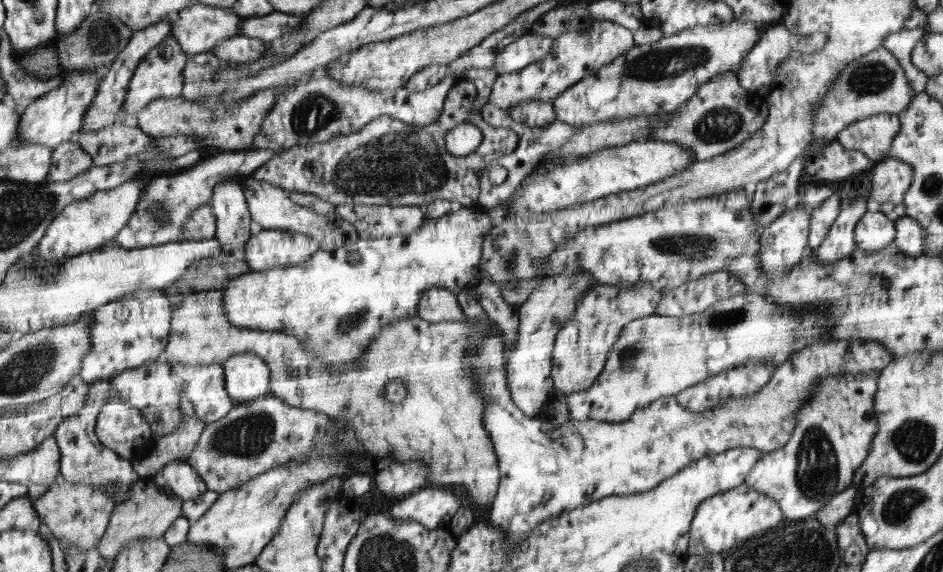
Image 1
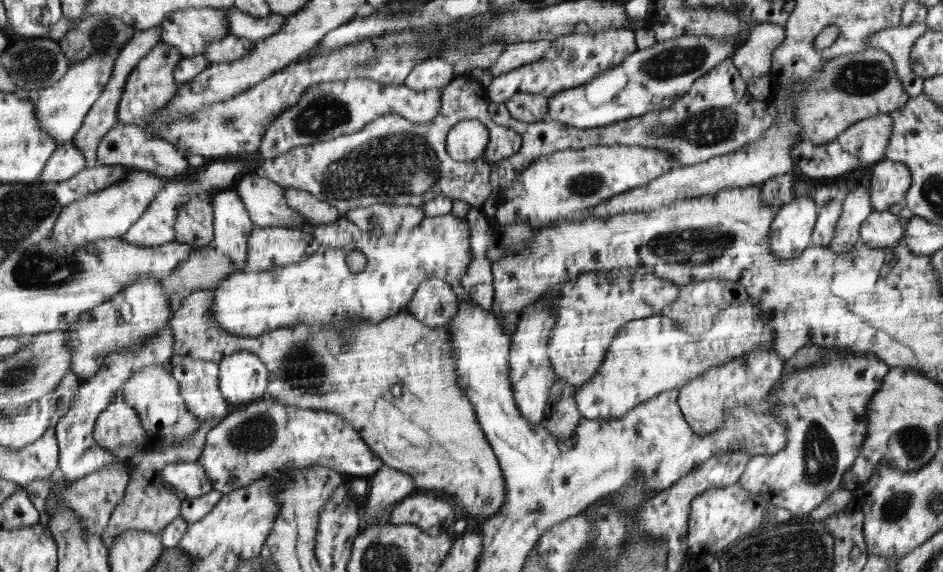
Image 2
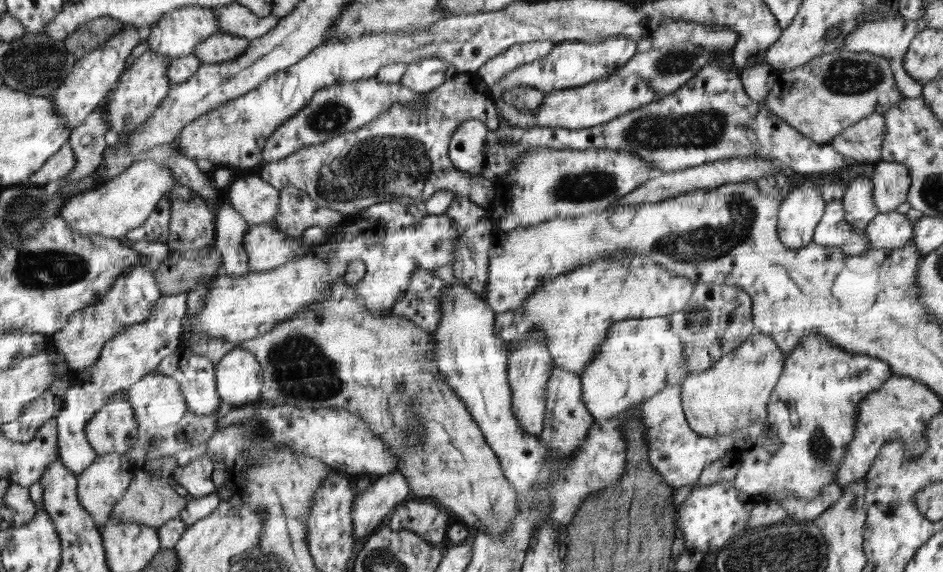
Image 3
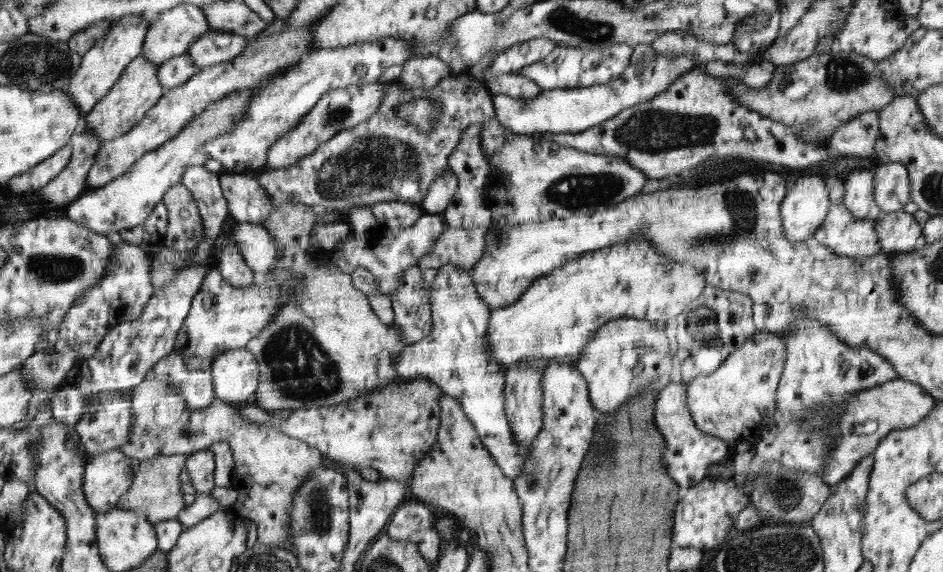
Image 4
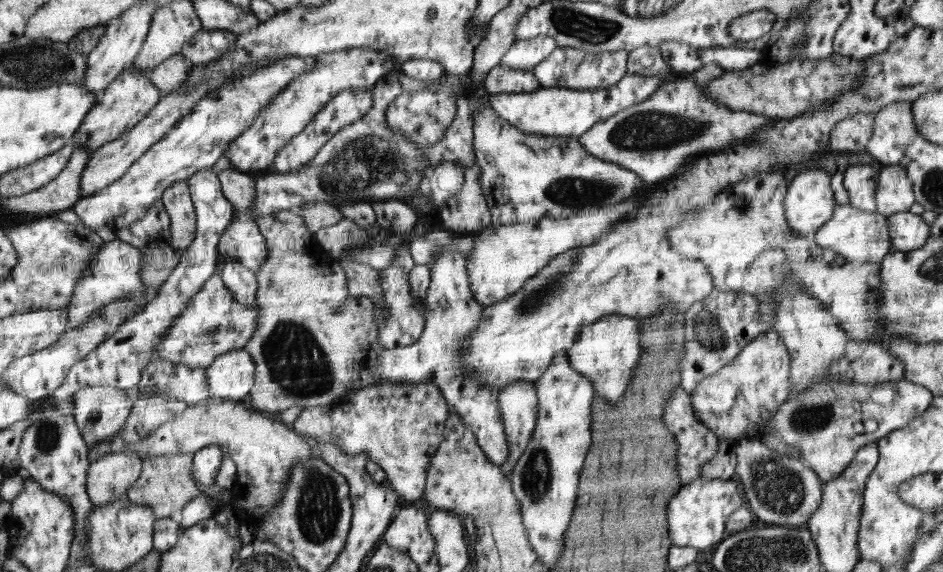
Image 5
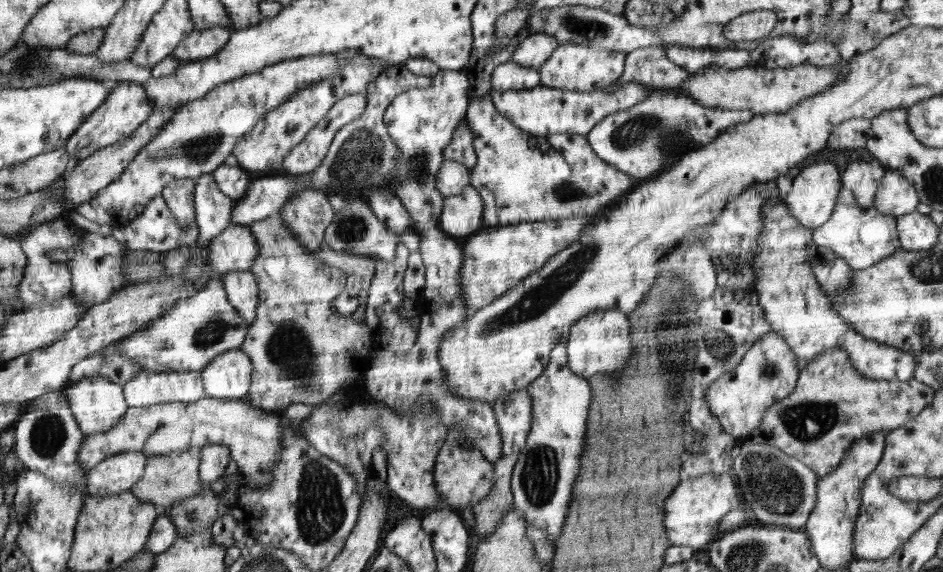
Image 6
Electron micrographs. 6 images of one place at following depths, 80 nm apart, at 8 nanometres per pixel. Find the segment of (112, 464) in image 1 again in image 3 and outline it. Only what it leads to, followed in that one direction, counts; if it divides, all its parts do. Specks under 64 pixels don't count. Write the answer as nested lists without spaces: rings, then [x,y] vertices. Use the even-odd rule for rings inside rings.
[[[188,290],[176,296],[162,294],[155,302],[149,320],[127,326],[123,332],[106,342],[98,361],[86,371],[70,371],[72,385],[61,398],[61,409],[55,420],[59,457],[72,474],[82,474],[100,457],[84,434],[96,412],[114,397],[127,393],[144,376],[155,371],[168,356],[179,352],[184,332],[183,318],[187,312],[187,294]]]

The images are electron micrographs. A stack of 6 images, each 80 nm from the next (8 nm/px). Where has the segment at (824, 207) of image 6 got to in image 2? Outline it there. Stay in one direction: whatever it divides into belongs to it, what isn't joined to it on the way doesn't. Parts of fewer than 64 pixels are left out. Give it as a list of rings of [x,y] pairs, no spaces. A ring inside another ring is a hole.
[[[795,195],[790,203],[777,210],[769,232],[770,248],[774,256],[796,258],[810,248],[818,208],[810,195]]]

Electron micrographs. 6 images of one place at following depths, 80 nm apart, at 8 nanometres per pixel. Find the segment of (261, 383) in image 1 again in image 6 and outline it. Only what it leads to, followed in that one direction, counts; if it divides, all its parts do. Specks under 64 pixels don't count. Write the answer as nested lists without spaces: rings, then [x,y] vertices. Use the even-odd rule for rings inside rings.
[[[240,349],[228,350],[216,357],[204,371],[203,387],[209,398],[242,400],[250,388],[252,364]]]

